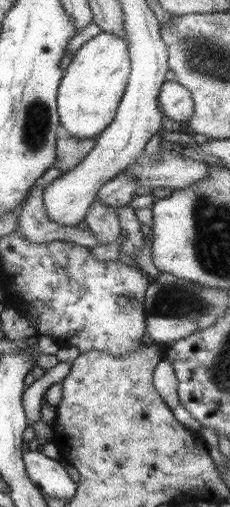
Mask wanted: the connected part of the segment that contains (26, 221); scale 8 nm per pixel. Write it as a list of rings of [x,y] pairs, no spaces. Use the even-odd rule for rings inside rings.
[[[43,179],[38,180],[27,190],[25,200],[21,202],[17,210],[17,232],[23,240],[31,244],[45,244],[49,241],[69,242],[83,247],[97,245],[95,234],[91,234],[89,228],[75,226],[61,226],[55,222],[49,222],[45,208],[43,208]]]

